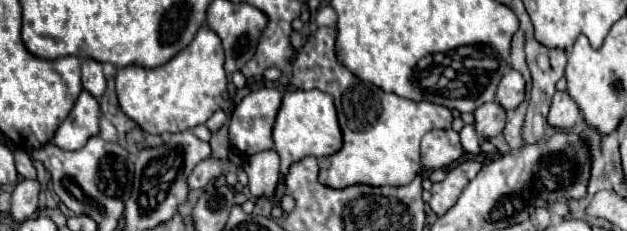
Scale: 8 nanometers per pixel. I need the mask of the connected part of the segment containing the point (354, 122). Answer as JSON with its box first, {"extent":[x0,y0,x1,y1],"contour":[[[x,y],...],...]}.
{"extent":[292,27,452,189],"contour":[[[318,27],[306,37],[304,47],[292,61],[292,85],[318,87],[332,95],[340,119],[344,143],[340,151],[320,161],[318,179],[332,189],[346,189],[350,185],[400,187],[410,183],[420,171],[420,139],[430,129],[448,129],[452,113],[442,105],[426,101],[414,103],[394,93],[386,93],[372,83],[364,83],[336,61],[334,41],[334,27]]]}

